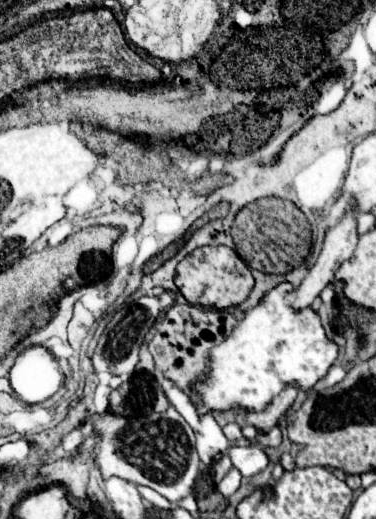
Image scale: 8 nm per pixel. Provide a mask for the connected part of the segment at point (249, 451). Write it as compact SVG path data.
M230 444L228 446L228 456L230 456L232 466L236 470L240 470L242 476L254 476L254 474L262 472L268 464L268 456L264 454L264 450L254 448L254 446Z

